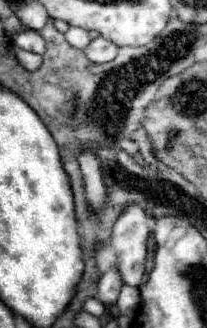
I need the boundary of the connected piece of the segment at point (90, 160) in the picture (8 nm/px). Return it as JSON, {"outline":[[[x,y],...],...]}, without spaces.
{"outline":[[[84,152],[80,156],[80,168],[86,184],[86,200],[92,210],[100,210],[104,202],[104,182],[100,174],[100,162],[92,152]]]}

